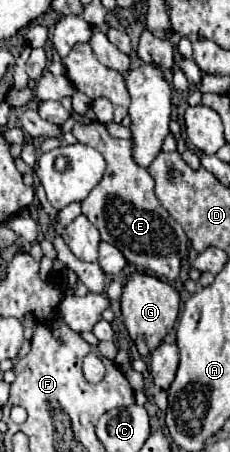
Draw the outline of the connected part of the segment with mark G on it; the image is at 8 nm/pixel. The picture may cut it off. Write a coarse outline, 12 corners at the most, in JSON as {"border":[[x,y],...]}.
{"border":[[135,273],[121,315],[141,357],[173,329],[179,293]]}

